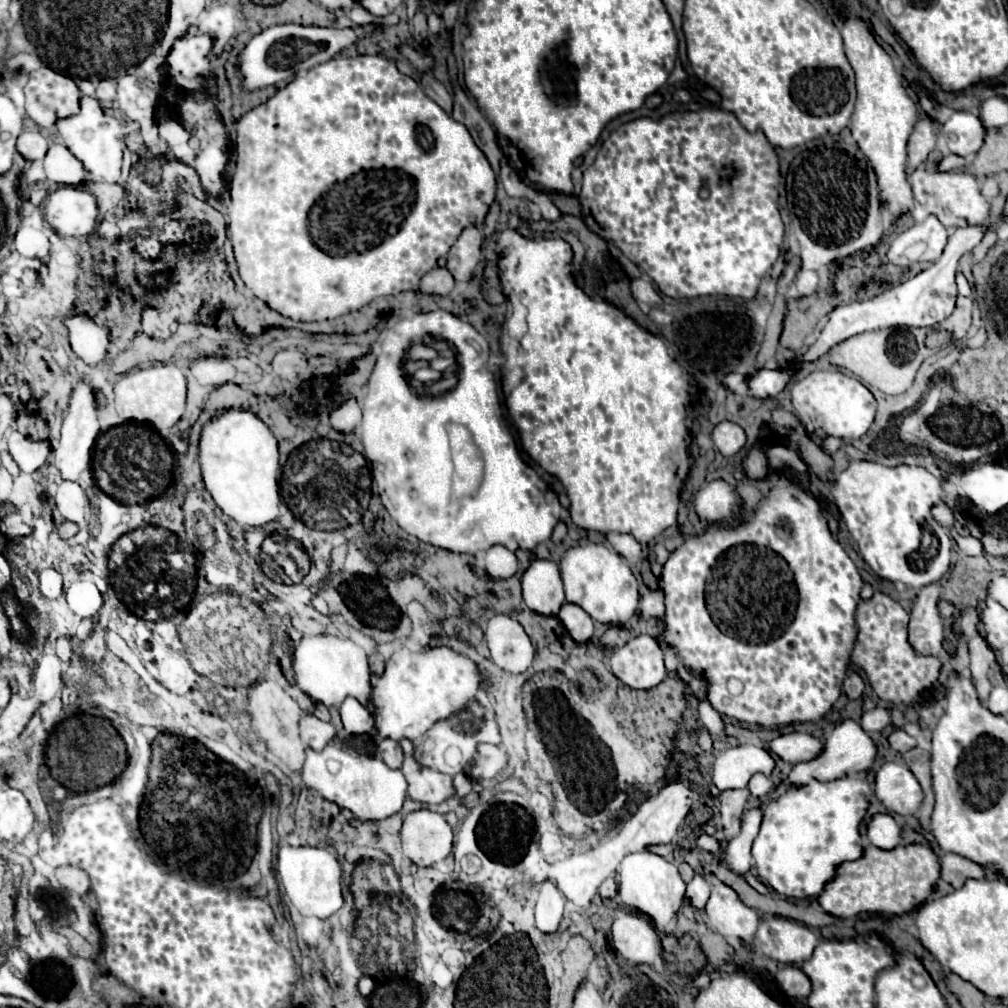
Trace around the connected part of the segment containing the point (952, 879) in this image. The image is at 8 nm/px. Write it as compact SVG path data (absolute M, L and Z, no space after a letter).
M942 854L940 868L942 868L940 880L948 882L952 888L962 888L966 878L980 880L986 876L986 870L980 864L976 864L968 858L962 858L958 854Z

